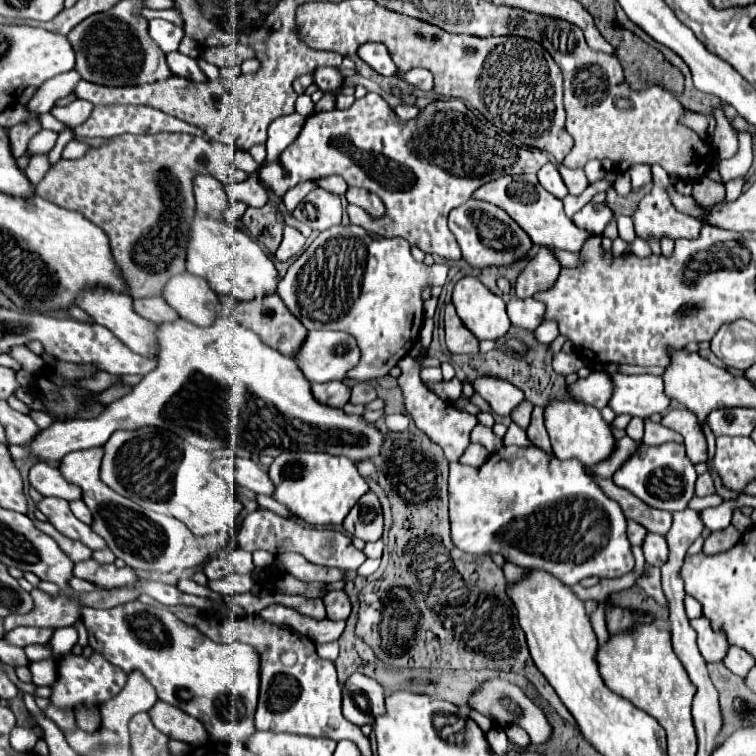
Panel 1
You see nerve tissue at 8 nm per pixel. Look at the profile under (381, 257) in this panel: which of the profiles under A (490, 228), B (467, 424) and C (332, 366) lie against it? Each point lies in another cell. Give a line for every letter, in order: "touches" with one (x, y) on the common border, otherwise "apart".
A: apart
B: touches (402, 358)
C: touches (349, 335)

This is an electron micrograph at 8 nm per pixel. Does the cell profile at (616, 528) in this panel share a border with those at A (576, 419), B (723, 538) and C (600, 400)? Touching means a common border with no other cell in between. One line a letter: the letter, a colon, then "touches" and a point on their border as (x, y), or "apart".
A: touches (570, 458)
B: apart
C: apart

